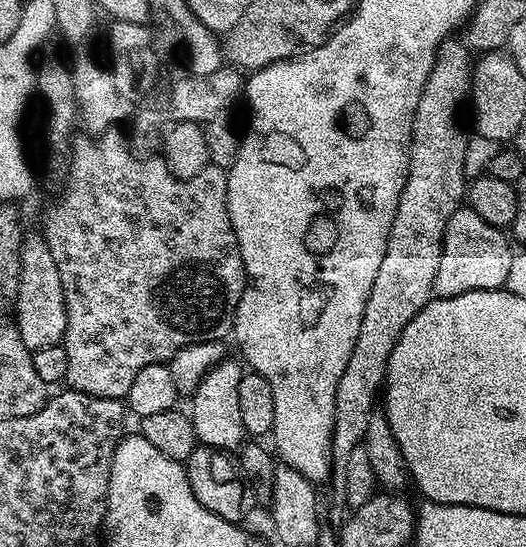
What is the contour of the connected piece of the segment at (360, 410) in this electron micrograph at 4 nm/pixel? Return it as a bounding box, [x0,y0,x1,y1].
[328,39,474,502]

